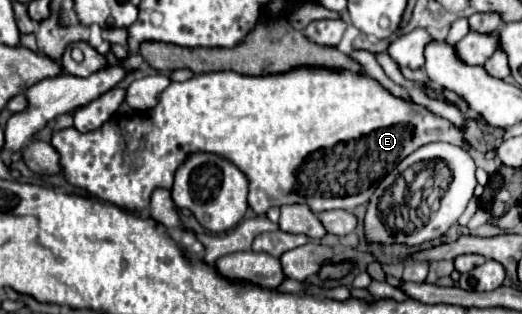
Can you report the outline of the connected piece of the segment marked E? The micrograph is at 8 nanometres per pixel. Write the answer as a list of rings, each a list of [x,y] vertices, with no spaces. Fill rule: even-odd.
[[[299,67],[289,73],[263,77],[247,77],[233,71],[195,75],[183,83],[171,83],[159,95],[157,107],[153,109],[135,111],[133,115],[115,113],[99,129],[87,133],[79,133],[75,127],[57,131],[53,133],[51,145],[59,153],[61,173],[71,185],[129,211],[147,209],[151,191],[157,187],[171,189],[173,175],[187,155],[195,151],[215,153],[245,173],[251,191],[251,209],[265,215],[269,207],[287,203],[303,203],[313,213],[329,209],[353,211],[357,205],[369,201],[375,189],[375,167],[395,167],[409,153],[431,141],[447,141],[465,147],[463,133],[453,127],[453,123],[431,115],[417,103],[393,97],[369,75]],[[175,111],[177,117],[185,121],[171,121]]]

